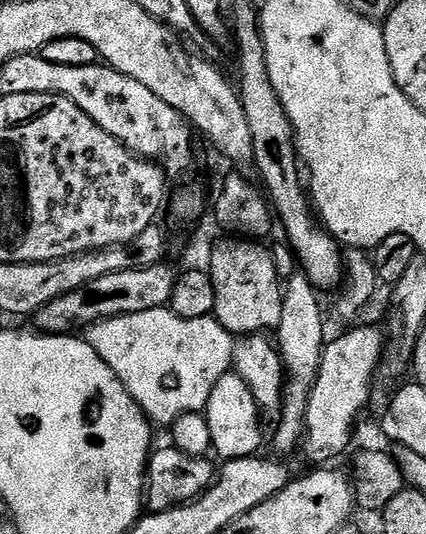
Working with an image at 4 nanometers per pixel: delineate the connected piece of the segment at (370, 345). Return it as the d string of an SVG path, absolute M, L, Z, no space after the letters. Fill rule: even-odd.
M356 327L337 339L329 338L320 358L320 368L310 389L304 417L302 451L312 465L328 465L348 447L356 418L364 411L372 395L372 378L378 375L380 358L384 355L386 335L376 327Z

